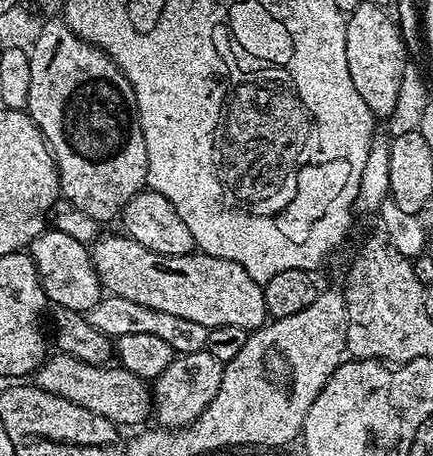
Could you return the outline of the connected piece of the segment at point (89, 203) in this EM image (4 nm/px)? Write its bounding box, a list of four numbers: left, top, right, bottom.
[25,20,148,223]

